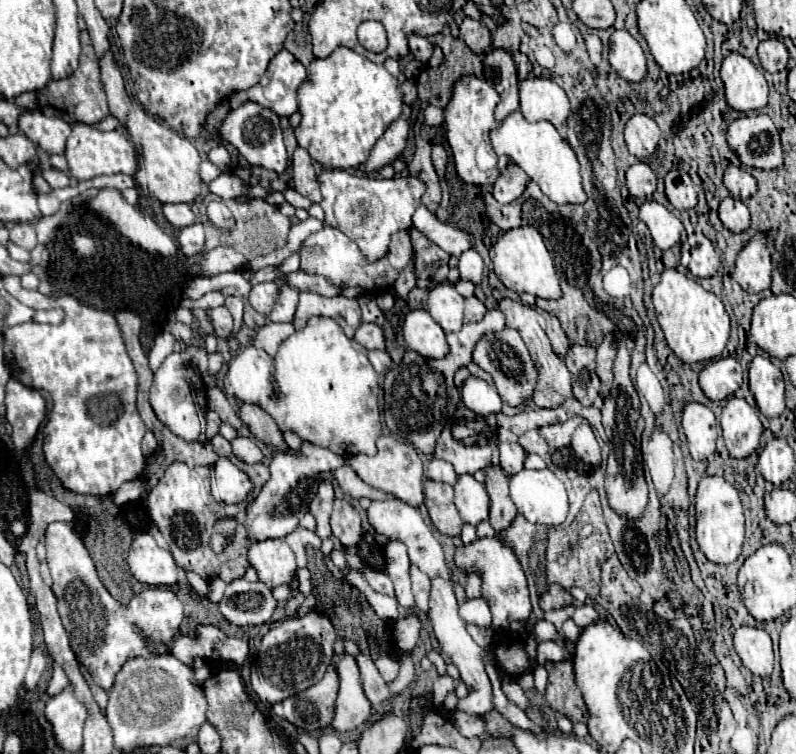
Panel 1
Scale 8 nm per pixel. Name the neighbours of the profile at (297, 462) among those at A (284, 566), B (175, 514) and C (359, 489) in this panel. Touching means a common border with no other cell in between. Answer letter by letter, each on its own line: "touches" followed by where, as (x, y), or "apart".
A: touches (269, 538)
B: touches (251, 502)
C: touches (337, 468)

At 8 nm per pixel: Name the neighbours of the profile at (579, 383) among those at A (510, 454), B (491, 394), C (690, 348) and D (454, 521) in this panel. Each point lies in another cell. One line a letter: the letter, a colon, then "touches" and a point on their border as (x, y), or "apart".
A: apart
B: apart
C: apart
D: apart

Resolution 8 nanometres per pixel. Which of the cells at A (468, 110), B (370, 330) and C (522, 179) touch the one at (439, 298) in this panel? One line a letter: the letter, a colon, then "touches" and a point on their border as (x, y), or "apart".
A: apart
B: apart
C: apart

